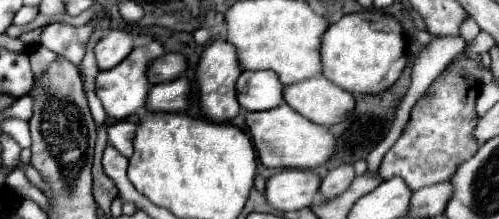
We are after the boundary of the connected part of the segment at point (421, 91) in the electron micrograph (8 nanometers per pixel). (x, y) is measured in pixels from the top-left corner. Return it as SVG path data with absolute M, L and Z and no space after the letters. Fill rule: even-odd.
M454 36L454 38L434 38L422 52L420 52L420 56L416 56L414 58L414 62L412 62L412 84L410 84L410 88L408 88L408 94L404 96L404 100L400 102L400 106L398 106L398 112L396 112L396 120L394 120L394 124L390 126L390 130L388 130L388 134L386 134L386 138L368 154L368 158L366 158L366 162L368 162L368 172L370 174L374 174L376 170L378 170L378 166L380 166L380 162L382 162L382 158L384 158L384 154L388 152L388 148L400 138L400 132L404 130L404 124L408 122L408 116L410 116L410 110L412 110L412 106L416 104L416 100L420 98L420 96L424 96L426 94L426 90L430 88L430 84L436 80L436 76L440 76L442 74L442 70L446 68L446 64L450 64L462 50L464 50L464 46L466 46L466 42L462 40L462 36Z

